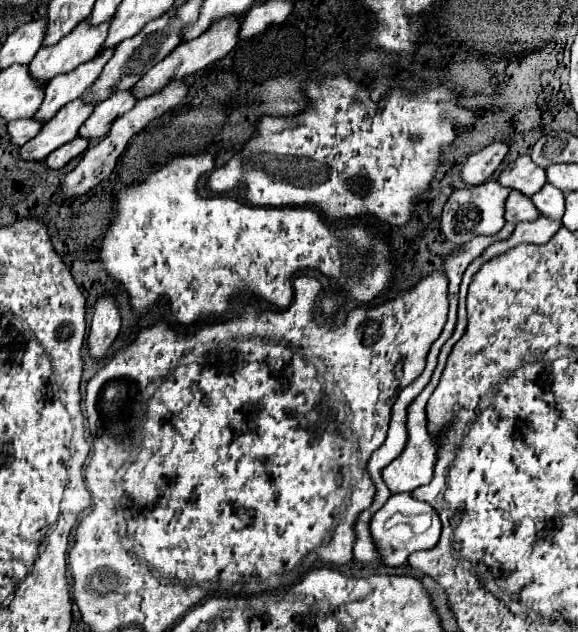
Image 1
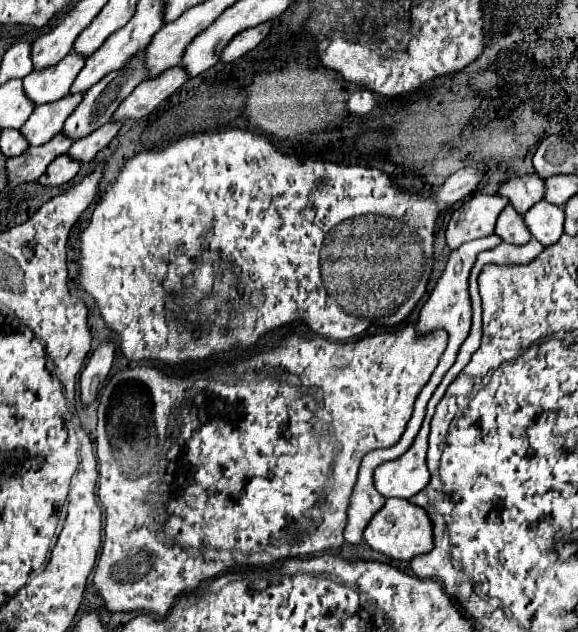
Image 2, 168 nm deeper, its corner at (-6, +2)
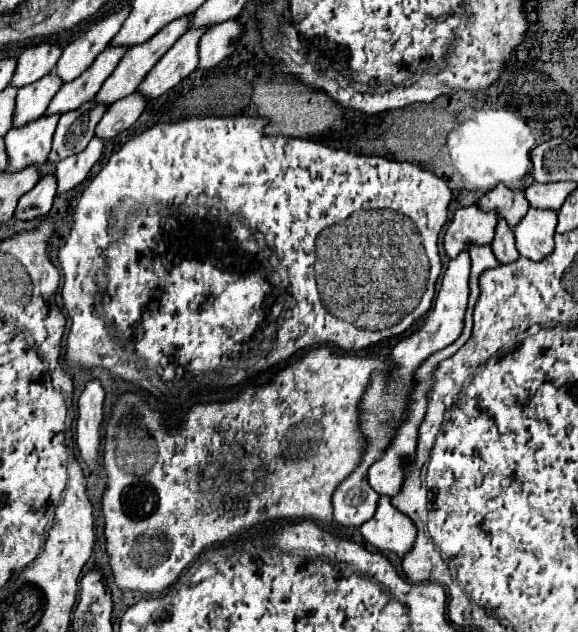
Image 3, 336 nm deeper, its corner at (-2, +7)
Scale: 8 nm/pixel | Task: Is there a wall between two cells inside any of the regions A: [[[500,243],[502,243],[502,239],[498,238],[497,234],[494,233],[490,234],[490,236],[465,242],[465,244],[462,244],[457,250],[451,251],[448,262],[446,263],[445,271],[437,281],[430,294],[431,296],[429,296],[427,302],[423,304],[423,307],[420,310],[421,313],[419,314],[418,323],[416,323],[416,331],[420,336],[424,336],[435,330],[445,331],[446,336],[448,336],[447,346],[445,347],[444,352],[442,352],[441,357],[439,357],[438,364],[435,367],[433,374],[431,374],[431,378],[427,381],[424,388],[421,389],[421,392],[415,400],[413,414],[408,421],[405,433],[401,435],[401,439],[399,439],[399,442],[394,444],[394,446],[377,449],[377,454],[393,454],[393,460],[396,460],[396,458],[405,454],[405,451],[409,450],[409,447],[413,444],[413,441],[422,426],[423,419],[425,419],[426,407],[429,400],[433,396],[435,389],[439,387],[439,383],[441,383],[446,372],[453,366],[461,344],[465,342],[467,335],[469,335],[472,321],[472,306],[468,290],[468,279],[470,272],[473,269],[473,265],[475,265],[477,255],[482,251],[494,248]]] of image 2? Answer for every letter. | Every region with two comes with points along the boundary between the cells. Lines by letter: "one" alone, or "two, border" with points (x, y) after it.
A: one

